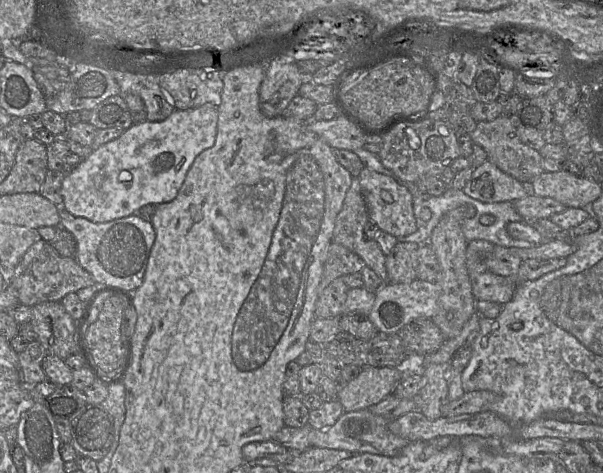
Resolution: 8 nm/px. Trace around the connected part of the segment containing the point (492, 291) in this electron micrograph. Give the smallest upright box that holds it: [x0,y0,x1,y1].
[471,271,517,305]

